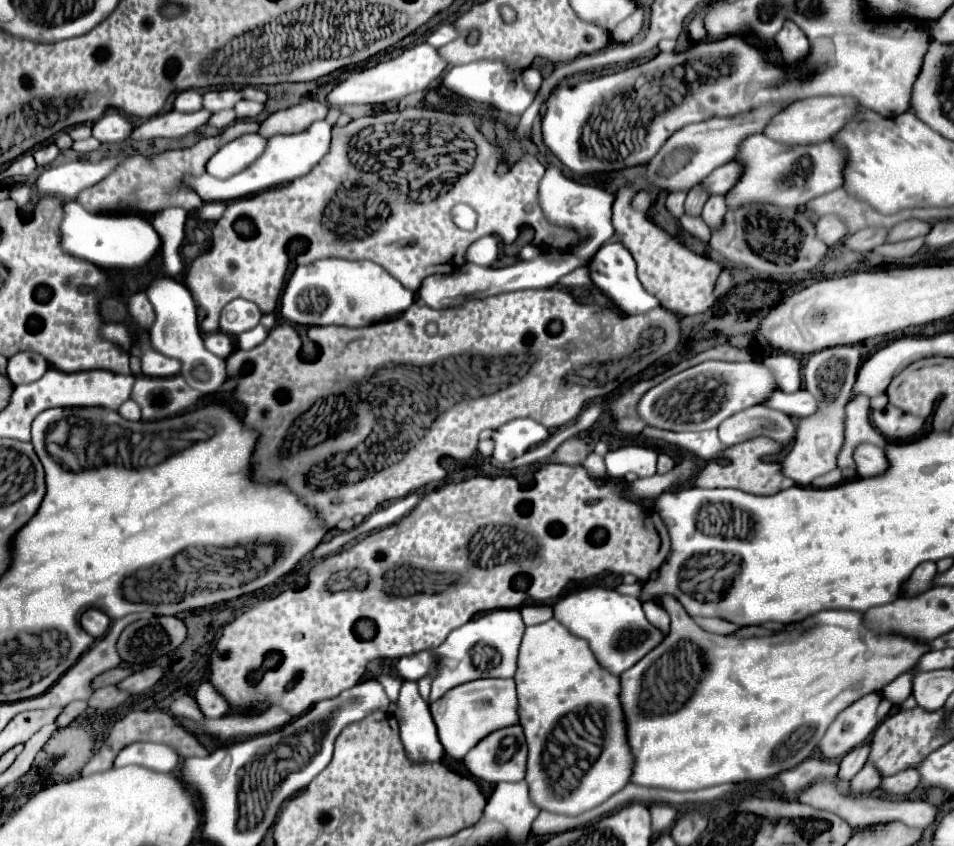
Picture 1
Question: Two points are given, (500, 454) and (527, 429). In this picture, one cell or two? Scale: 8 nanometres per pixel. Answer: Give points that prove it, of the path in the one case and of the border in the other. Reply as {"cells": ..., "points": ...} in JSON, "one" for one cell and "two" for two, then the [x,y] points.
{"cells":"one","points":[[499,446],[516,426]]}

